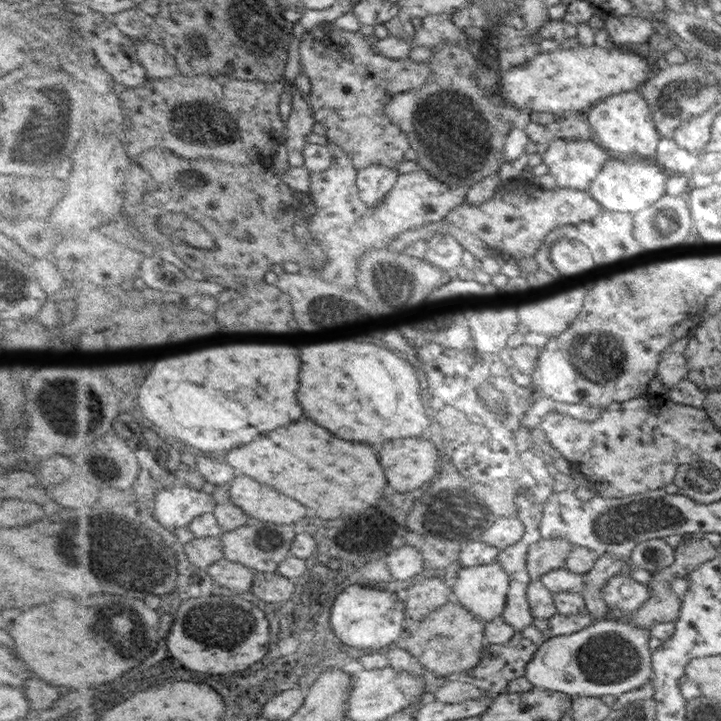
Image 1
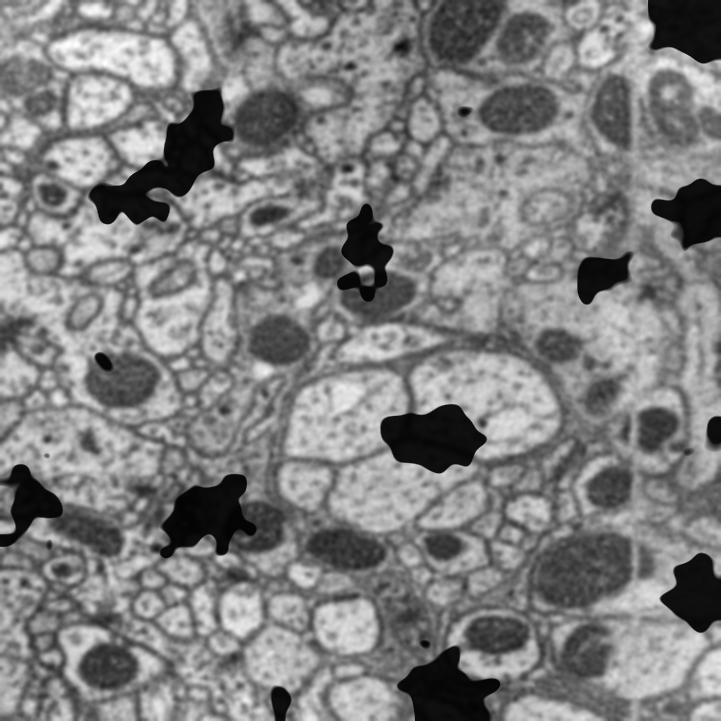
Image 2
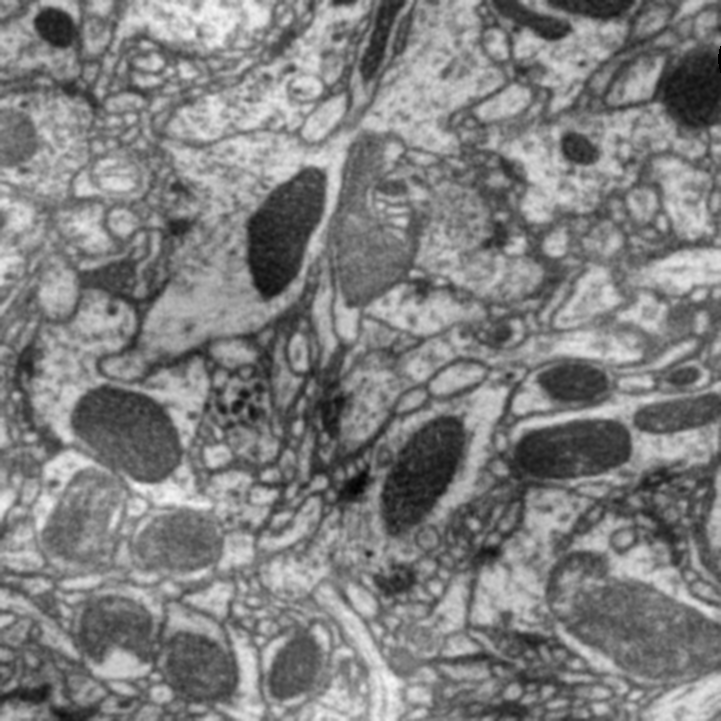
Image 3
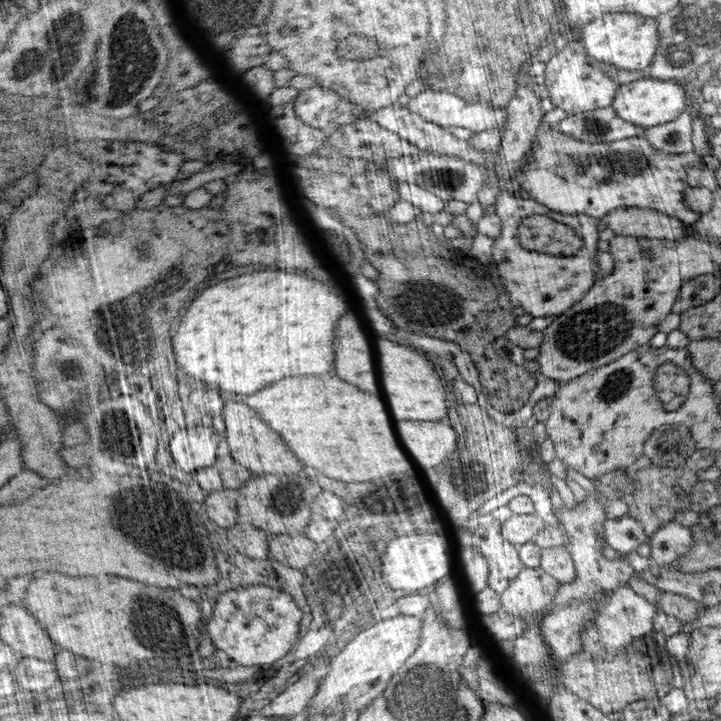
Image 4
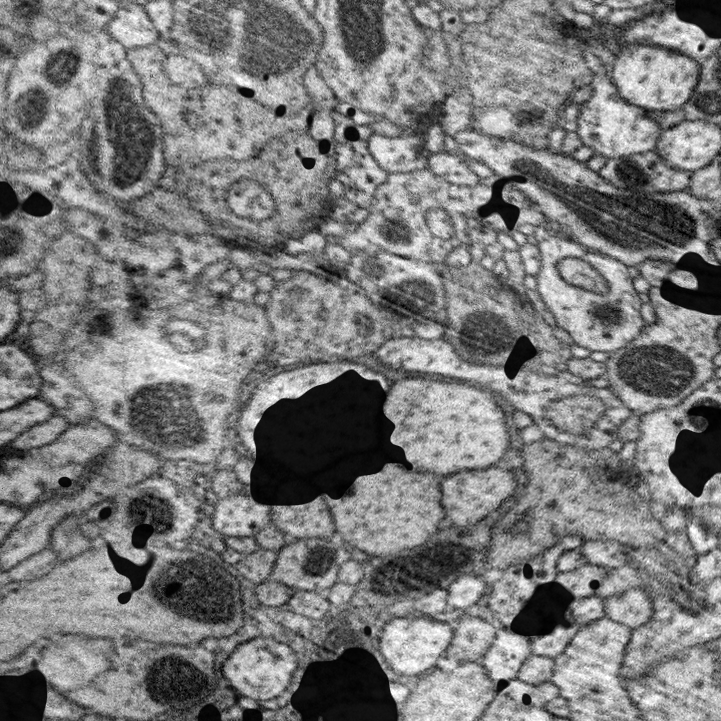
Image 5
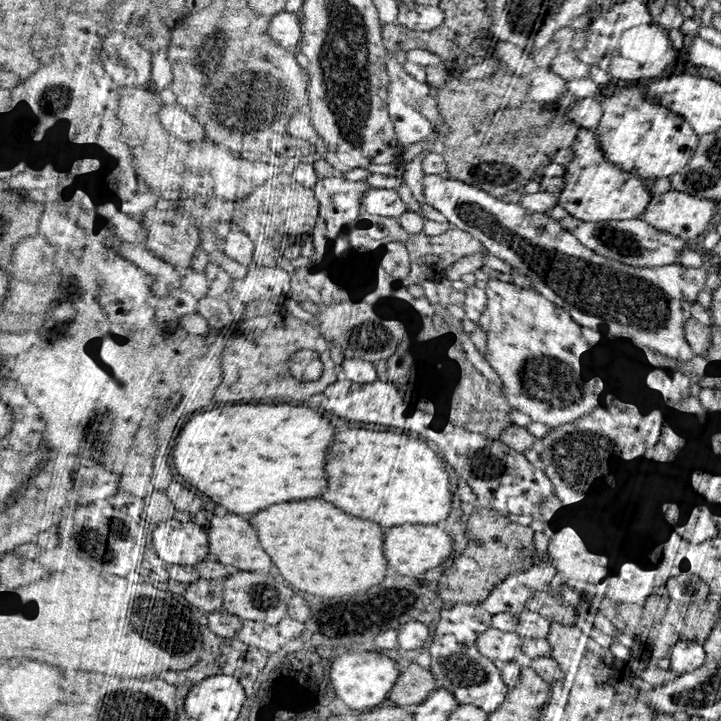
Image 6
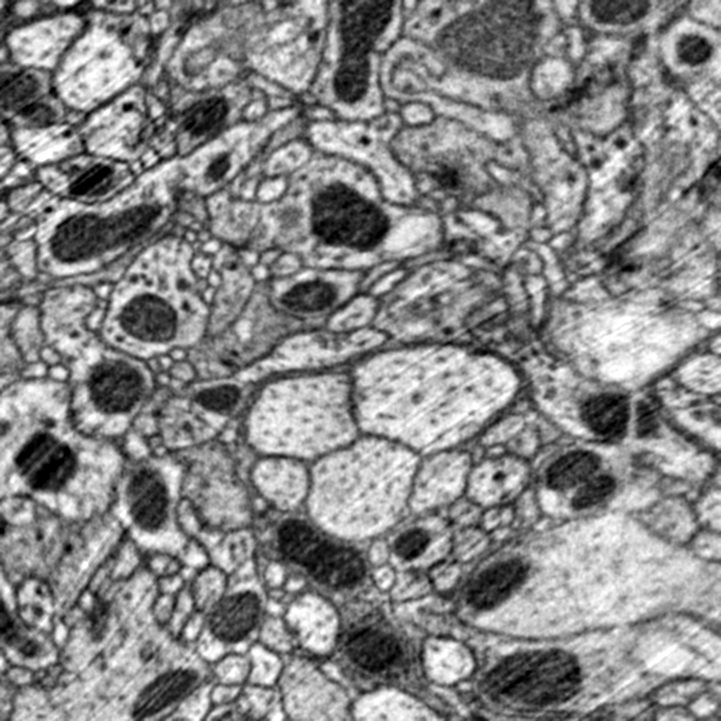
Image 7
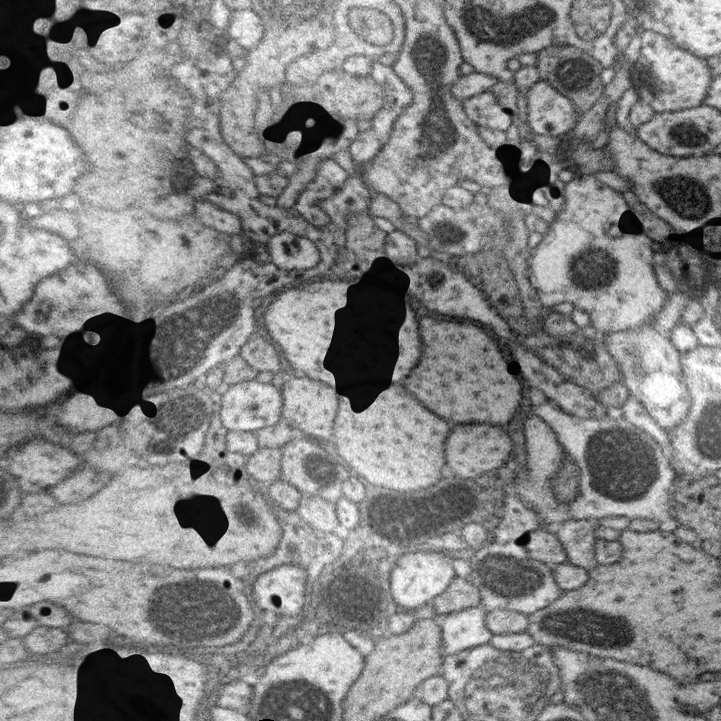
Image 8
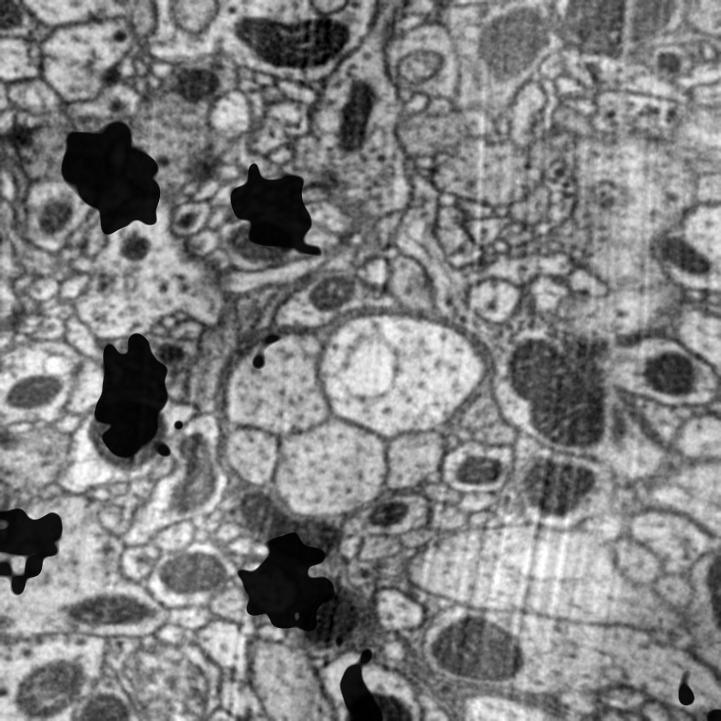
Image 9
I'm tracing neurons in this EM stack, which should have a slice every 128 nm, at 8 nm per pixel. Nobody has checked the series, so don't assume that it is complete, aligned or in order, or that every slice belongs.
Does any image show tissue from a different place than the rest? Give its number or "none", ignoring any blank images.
3

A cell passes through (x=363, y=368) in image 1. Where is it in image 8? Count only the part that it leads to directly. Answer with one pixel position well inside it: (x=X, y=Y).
(x=462, y=375)

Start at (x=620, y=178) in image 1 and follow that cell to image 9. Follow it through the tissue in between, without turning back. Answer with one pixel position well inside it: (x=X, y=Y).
(x=7, y=59)

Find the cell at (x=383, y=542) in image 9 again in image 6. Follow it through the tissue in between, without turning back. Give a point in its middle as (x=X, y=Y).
(x=264, y=635)

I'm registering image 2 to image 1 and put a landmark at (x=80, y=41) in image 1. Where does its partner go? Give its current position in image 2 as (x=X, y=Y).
(x=641, y=36)

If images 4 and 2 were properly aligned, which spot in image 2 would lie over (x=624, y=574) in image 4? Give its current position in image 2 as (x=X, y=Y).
(x=73, y=605)

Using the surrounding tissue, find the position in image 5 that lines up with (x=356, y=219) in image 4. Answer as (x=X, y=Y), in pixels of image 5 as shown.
(x=428, y=264)

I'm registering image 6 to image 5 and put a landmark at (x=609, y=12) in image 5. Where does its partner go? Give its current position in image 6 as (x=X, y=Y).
(x=605, y=81)

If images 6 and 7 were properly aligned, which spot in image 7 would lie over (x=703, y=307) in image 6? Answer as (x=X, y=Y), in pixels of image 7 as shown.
(x=23, y=229)

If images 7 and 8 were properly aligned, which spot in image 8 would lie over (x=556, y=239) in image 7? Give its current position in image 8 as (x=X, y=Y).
(x=242, y=158)

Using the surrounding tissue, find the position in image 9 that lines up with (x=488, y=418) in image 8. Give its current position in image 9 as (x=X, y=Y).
(x=253, y=422)

